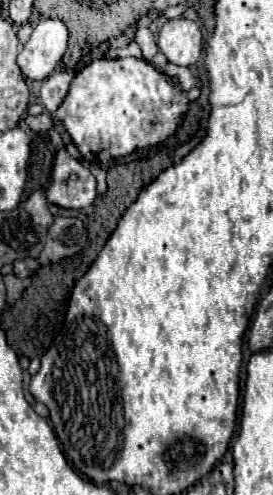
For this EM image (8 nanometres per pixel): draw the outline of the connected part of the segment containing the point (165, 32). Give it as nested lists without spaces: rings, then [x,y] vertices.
[[[167,20],[157,34],[157,46],[173,64],[195,64],[203,50],[199,24],[193,20]]]

